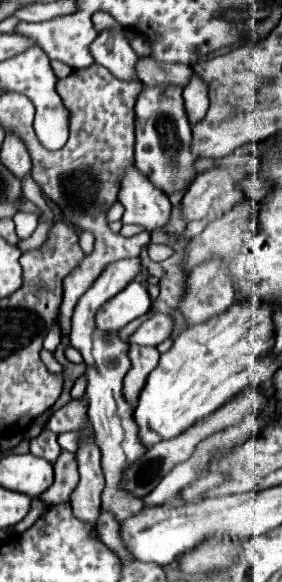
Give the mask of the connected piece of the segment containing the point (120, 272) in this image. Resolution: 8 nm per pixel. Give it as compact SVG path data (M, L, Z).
M140 257L120 259L116 263L110 263L100 273L100 277L92 283L90 291L86 291L78 299L74 315L72 315L72 331L70 331L70 345L82 353L82 357L88 365L88 369L86 369L86 377L88 377L86 397L90 401L88 419L96 433L96 445L102 451L102 469L106 475L106 487L102 491L102 509L110 511L118 523L124 523L124 519L128 519L128 515L136 515L144 509L144 501L136 499L136 495L128 495L128 491L124 491L124 487L120 487L120 483L124 483L124 467L128 467L128 463L134 463L136 459L140 459L140 455L144 455L146 447L144 447L144 443L140 443L136 421L132 419L134 405L130 405L122 393L124 375L130 369L128 343L120 341L118 333L98 331L94 325L94 315L102 303L106 303L116 293L120 293L130 281L134 281L134 277L140 271L142 271Z

